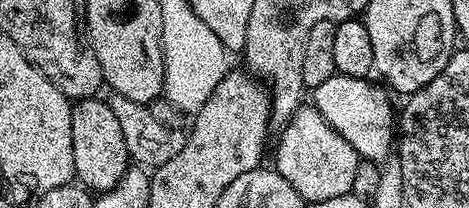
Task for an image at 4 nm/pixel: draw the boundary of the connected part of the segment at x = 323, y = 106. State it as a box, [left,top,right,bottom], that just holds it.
[314,73,394,161]

